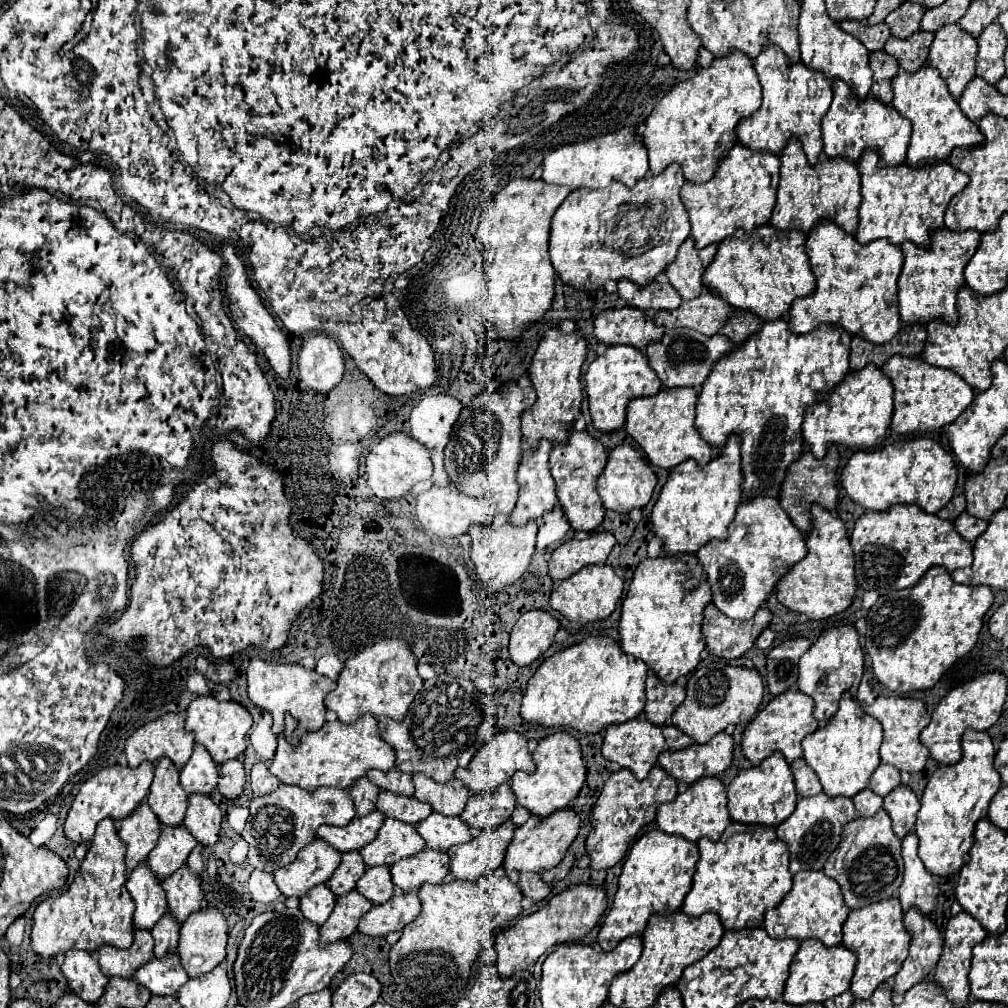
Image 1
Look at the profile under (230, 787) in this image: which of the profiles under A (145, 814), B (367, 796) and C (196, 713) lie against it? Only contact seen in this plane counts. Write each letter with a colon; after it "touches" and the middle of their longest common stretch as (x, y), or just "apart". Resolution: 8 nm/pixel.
A: apart
B: apart
C: touches (228, 760)

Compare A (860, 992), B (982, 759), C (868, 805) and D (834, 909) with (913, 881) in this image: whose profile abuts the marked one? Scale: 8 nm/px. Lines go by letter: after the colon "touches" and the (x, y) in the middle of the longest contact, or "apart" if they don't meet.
A: touches (900, 903)
B: touches (920, 857)
C: apart
D: apart

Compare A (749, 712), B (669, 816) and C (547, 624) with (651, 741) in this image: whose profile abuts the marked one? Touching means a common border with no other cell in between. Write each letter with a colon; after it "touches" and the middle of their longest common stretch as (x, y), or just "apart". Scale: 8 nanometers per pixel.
A: touches (682, 730)
B: apart
C: apart

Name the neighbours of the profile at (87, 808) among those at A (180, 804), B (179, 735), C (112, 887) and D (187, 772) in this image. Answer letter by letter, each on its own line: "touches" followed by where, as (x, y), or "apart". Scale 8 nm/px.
A: touches (151, 782)
B: touches (141, 762)
C: touches (98, 823)
D: apart

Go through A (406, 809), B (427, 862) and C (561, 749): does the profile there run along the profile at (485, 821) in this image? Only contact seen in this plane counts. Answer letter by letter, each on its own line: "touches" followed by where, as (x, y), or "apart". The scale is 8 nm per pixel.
A: apart
B: apart
C: touches (513, 791)

